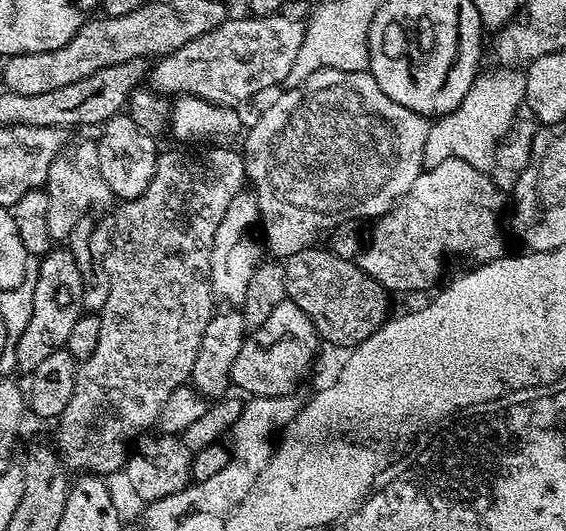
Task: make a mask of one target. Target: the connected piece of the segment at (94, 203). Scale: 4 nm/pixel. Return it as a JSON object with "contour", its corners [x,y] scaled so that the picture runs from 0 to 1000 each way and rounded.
{"contour":[[[168,266],[134,267],[129,275],[120,271],[108,281],[106,290],[88,309],[81,363],[88,377],[81,422],[88,422],[88,444],[95,452],[120,446],[125,450],[134,439],[138,414],[163,399],[155,395],[177,395],[182,388],[200,386],[194,354],[187,354],[187,339],[180,339],[180,324],[173,318]]]}

